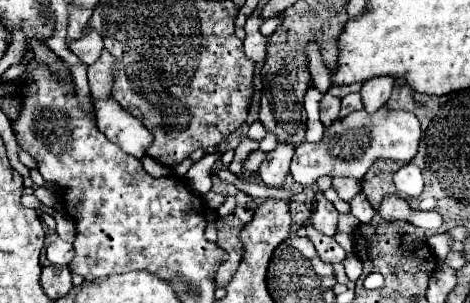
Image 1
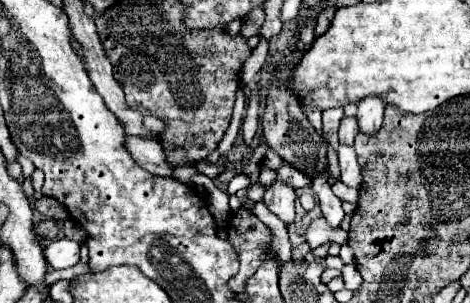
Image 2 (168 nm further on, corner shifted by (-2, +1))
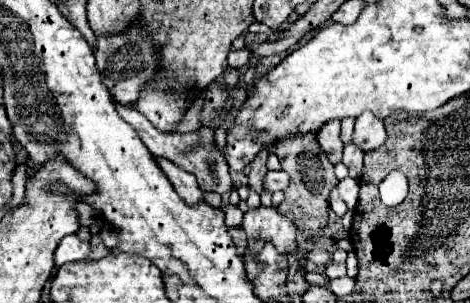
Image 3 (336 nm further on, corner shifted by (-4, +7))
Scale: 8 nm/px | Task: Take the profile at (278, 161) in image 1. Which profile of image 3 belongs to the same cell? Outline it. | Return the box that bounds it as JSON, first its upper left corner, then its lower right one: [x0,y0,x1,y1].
[243,206,297,258]

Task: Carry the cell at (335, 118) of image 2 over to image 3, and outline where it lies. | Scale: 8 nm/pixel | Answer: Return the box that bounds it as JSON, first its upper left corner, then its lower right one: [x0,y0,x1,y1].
[317,120,343,164]

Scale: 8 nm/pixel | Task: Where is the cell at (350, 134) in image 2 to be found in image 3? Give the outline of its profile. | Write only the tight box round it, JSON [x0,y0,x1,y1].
[343,144,363,180]

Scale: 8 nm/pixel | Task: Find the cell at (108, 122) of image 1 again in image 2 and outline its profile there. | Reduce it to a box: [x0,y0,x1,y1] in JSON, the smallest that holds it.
[125,136,173,176]

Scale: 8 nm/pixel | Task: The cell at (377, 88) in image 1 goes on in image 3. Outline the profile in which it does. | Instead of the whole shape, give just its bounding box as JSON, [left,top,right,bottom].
[353,112,385,152]

